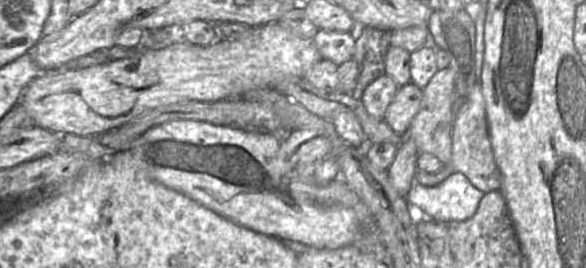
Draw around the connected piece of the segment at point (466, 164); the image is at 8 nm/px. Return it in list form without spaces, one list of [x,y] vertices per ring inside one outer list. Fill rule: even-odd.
[[[474,83],[465,103],[459,109],[453,122],[451,159],[436,173],[416,170],[414,179],[425,186],[435,186],[454,172],[462,173],[470,183],[486,193],[498,190],[501,185],[501,174],[496,165],[486,118],[485,101],[482,95],[481,83]]]

